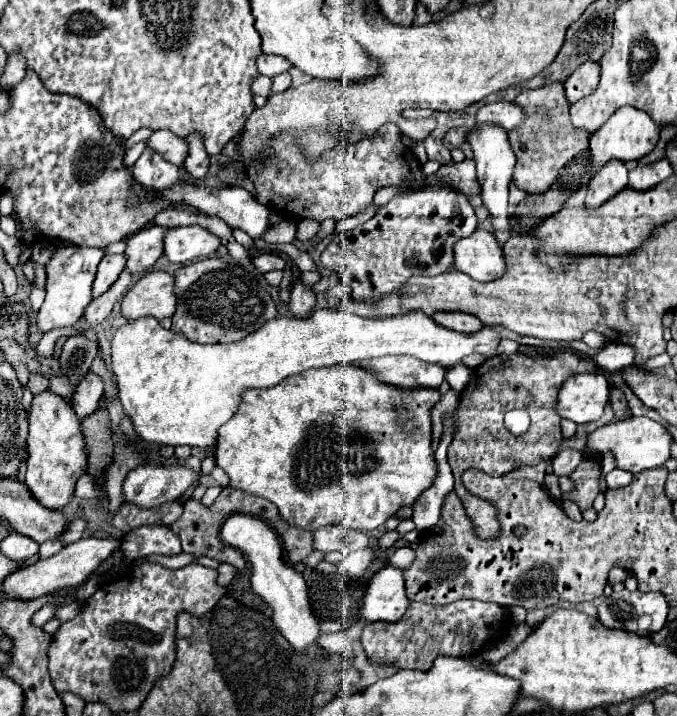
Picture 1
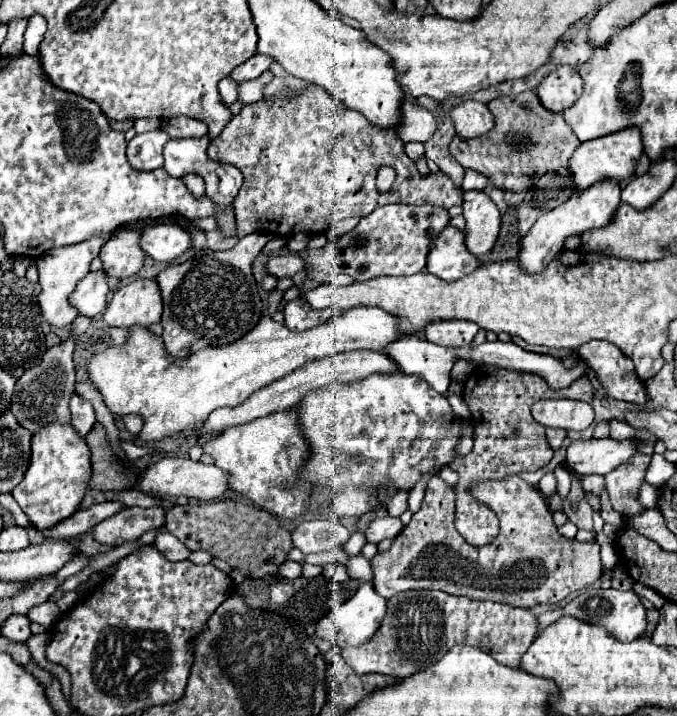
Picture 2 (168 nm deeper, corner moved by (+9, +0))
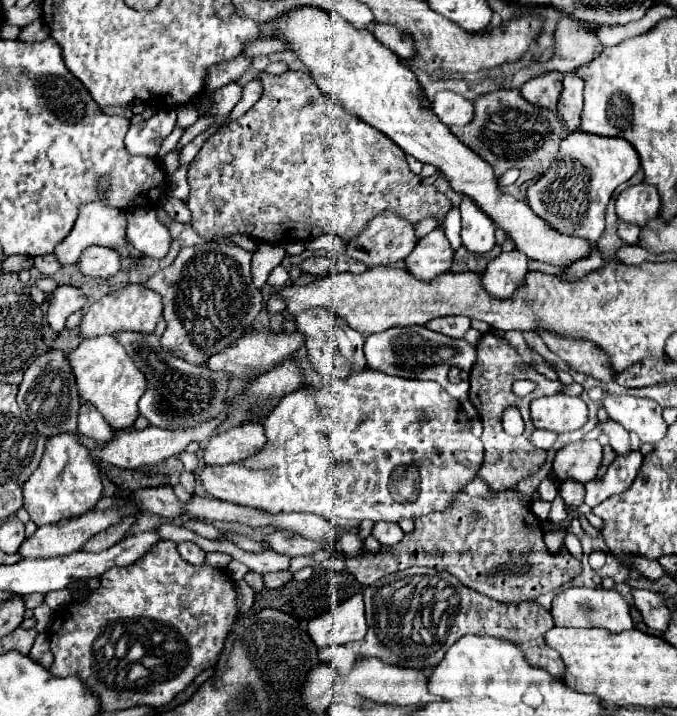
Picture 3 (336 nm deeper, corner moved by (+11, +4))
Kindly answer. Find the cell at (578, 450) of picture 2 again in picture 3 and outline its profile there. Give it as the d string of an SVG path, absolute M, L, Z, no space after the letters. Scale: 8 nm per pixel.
M597 440L571 442L557 452L553 460L553 474L559 482L569 478L579 484L587 484L589 480L595 480L597 470L601 466L601 458L603 452Z

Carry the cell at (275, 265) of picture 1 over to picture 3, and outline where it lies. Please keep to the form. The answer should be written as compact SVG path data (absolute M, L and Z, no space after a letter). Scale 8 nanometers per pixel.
M311 256L303 262L303 272L309 272L309 274L325 274L333 268L333 260L331 258L325 258L325 256Z

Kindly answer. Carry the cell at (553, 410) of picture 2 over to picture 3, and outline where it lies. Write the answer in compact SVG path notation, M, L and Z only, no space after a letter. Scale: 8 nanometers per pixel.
M555 394L531 402L531 420L535 428L551 432L573 432L587 422L587 404L577 396Z

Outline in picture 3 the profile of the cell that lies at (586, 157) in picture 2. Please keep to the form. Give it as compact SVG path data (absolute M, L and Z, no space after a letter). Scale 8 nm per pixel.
M569 132L557 152L557 160L527 188L529 208L553 230L579 236L597 244L605 230L605 206L613 190L639 170L639 156L627 140Z

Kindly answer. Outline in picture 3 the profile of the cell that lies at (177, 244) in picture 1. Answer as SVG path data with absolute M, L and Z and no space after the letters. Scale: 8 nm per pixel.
M155 208L127 210L127 240L147 258L163 260L171 246L169 230L157 220Z

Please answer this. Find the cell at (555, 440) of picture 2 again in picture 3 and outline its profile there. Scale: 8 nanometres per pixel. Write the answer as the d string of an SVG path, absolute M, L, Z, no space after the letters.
M533 430L533 436L531 436L529 440L531 440L531 444L535 444L537 448L549 450L551 444L557 440L557 434L555 434L555 432L549 432L549 430Z

